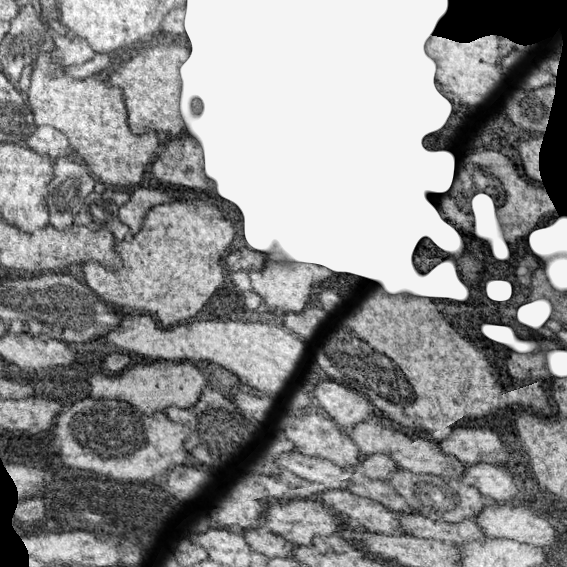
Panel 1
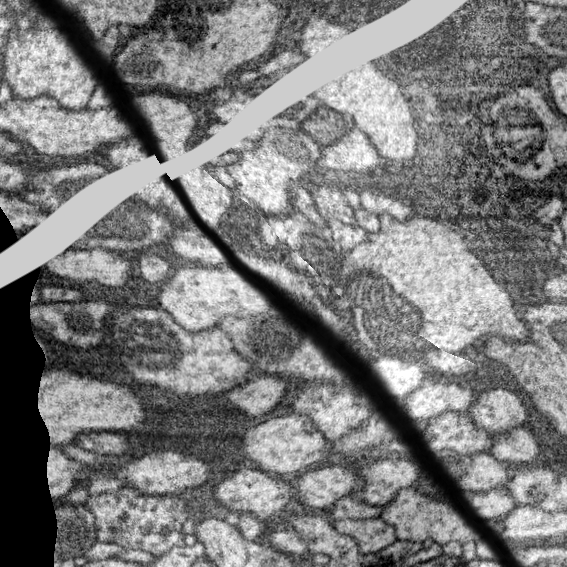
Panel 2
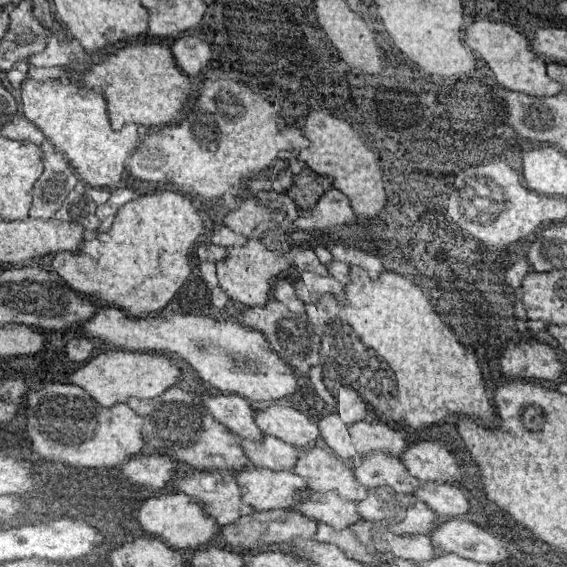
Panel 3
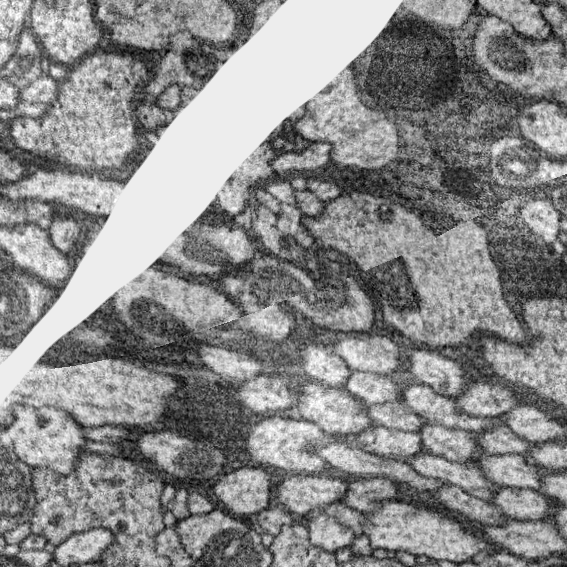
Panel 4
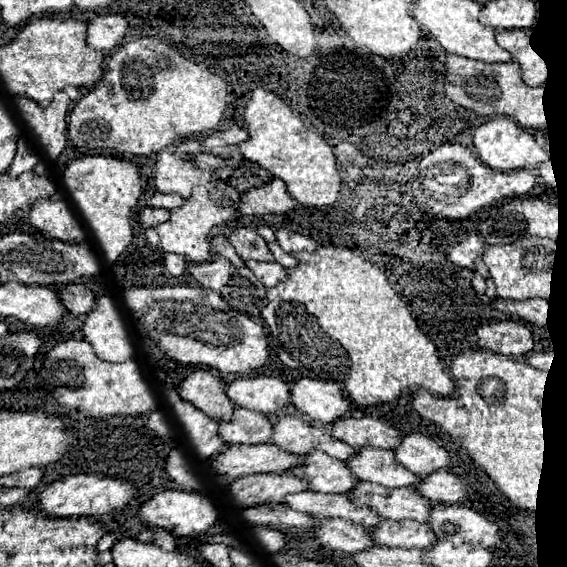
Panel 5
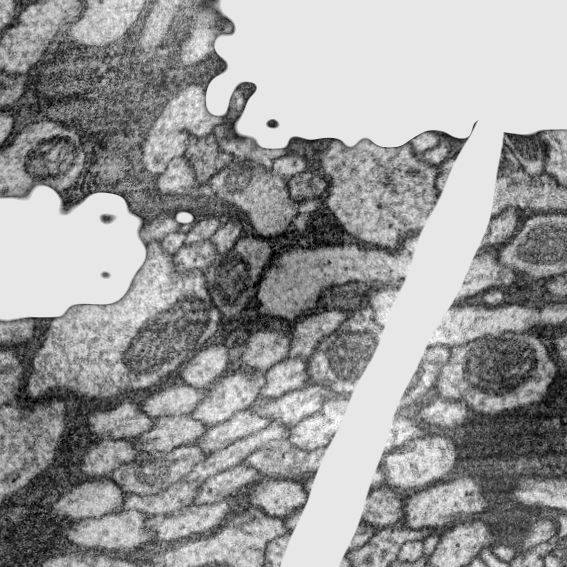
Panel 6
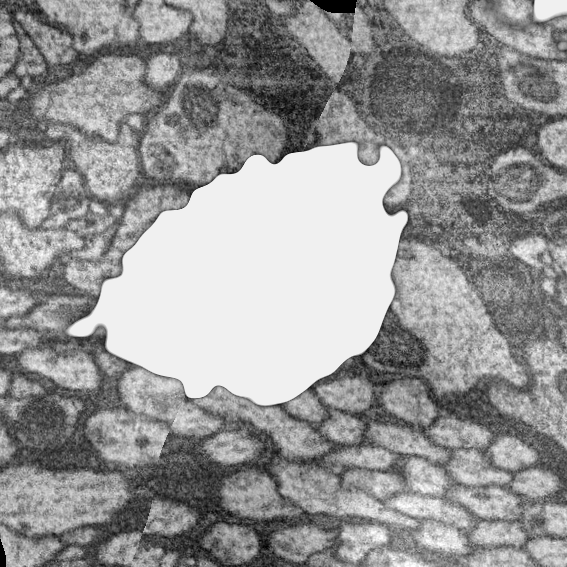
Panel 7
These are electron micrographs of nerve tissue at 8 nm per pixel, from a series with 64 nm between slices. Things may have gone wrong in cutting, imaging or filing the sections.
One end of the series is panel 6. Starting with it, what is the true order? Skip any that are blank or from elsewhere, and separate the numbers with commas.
6, 1, 3, 2, 5, 7, 4

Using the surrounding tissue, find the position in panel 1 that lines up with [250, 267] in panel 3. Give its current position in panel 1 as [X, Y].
[284, 271]

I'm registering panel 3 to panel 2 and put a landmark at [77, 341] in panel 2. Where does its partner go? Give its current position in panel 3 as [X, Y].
[2, 420]

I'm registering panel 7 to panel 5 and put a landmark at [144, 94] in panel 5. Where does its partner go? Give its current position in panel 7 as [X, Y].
[210, 127]

